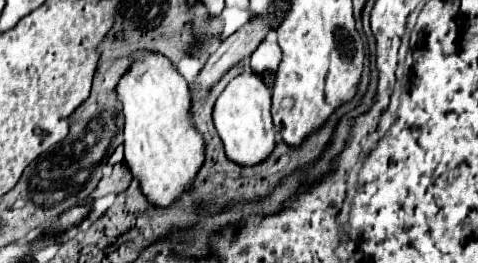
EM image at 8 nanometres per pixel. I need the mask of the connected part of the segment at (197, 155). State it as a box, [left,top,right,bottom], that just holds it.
[115,51,203,207]

